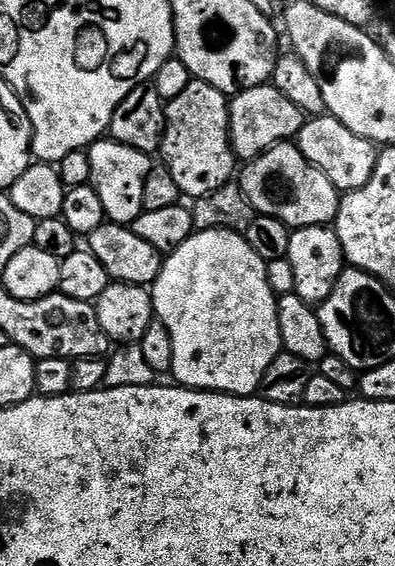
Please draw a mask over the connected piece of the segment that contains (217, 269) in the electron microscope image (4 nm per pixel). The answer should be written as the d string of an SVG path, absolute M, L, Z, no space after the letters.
M202 229L163 258L158 279L150 287L152 312L170 331L174 343L171 376L175 384L186 389L229 393L235 397L259 394L260 384L270 371L270 363L283 350L282 331L278 327L278 294L270 287L268 267L250 247L242 233L229 229Z

